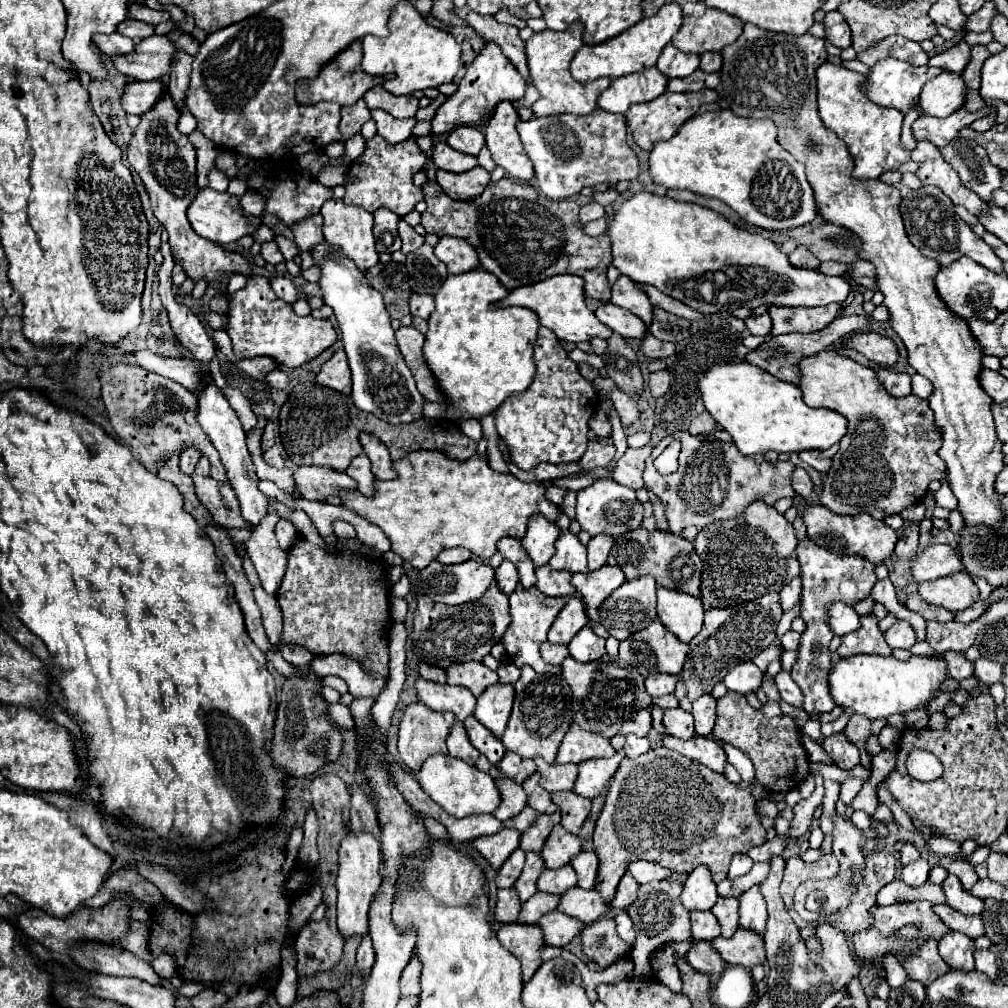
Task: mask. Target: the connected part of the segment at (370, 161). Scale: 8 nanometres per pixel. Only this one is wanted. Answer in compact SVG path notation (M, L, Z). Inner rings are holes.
M374 136L366 140L364 152L348 166L346 174L346 194L344 194L344 204L348 206L360 206L368 212L378 210L380 206L390 208L394 214L404 216L410 210L414 210L416 202L424 200L424 194L420 188L414 186L412 178L422 166L426 164L424 152L416 144L416 136L410 136L404 142L398 144L388 144L382 136Z

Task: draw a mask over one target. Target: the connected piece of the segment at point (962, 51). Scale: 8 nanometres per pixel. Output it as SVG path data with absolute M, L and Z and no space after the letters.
M960 42L958 46L942 52L942 54L936 54L930 58L930 66L938 66L946 72L954 72L954 74L962 74L964 68L968 66L968 60L970 60L970 46L966 42Z

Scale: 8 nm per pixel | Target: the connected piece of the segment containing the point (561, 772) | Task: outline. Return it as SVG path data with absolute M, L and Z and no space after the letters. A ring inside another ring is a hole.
M536 756L534 762L538 764L540 772L540 784L548 792L558 792L558 790L572 790L576 776L578 776L578 764L548 764L542 756Z

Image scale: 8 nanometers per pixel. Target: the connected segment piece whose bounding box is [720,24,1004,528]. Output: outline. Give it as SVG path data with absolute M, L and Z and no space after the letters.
M744 24L744 32L740 38L726 46L722 50L724 64L722 64L722 90L728 100L728 106L736 116L748 116L748 118L768 118L778 128L778 142L782 148L786 148L798 162L804 162L806 166L806 178L814 188L816 202L820 208L820 216L832 224L844 226L852 230L862 240L862 258L876 264L876 278L878 278L878 290L884 294L884 306L890 312L890 324L896 330L896 334L902 338L906 350L908 350L908 364L928 378L934 386L934 392L930 394L928 402L934 412L936 426L942 432L942 448L940 458L946 462L948 468L948 484L958 498L958 512L962 514L964 522L968 526L980 526L980 528L994 528L998 522L1004 520L1004 508L1002 508L1002 496L996 492L996 476L1004 468L1004 454L1002 454L1002 442L996 436L996 426L992 418L992 398L984 392L980 384L980 372L982 372L982 358L984 350L980 348L978 340L968 328L968 322L956 314L952 314L944 300L940 300L936 288L934 288L934 276L940 270L940 264L936 260L926 258L906 236L902 216L900 216L900 192L884 184L880 180L856 180L852 176L854 160L844 142L828 128L824 128L818 106L816 106L816 68L828 58L824 50L824 40L814 38L812 34L804 36L784 36L776 32L764 32L756 28L754 24Z

